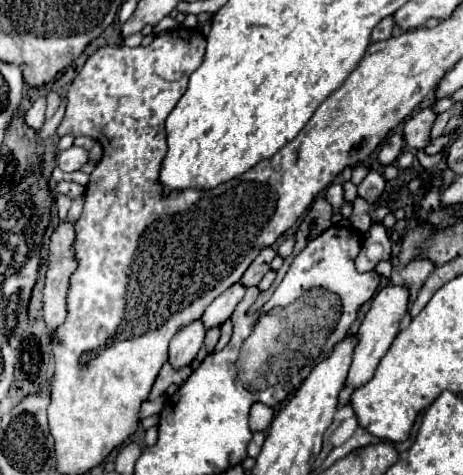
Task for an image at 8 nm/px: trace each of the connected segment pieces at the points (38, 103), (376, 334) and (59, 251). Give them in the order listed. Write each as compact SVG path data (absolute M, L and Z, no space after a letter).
M38 97L32 107L26 111L26 125L32 129L40 129L44 123L44 111L46 111L46 97Z
M386 285L384 289L380 289L374 295L372 305L370 305L360 329L358 329L358 345L354 349L354 359L352 359L352 365L350 365L346 387L340 393L340 407L348 403L352 391L356 387L360 387L360 385L364 385L372 379L372 373L374 373L376 365L386 355L386 351L390 349L394 337L398 335L398 325L400 325L402 317L408 313L408 299L410 299L410 289L406 285Z
M60 223L50 241L50 259L44 287L44 321L50 329L56 329L66 319L66 293L68 279L76 269L72 253L74 225Z

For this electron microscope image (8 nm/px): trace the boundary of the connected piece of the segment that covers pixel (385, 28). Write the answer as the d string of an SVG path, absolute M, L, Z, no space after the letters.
M386 17L382 19L374 31L372 31L372 41L382 41L382 39L390 39L392 37L392 29L394 29L394 19Z

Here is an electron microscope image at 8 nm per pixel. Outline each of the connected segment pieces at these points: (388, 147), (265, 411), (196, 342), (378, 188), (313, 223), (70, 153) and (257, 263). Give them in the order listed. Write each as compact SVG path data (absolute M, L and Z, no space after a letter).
M400 133L390 135L390 137L384 141L384 145L380 147L380 151L378 151L378 163L384 165L384 167L390 165L390 163L394 163L394 161L398 159L398 155L402 153L402 147L404 147L402 135L400 135Z
M254 403L250 409L250 429L266 431L274 419L274 411L264 403Z
M200 319L188 323L184 329L180 329L172 343L170 343L170 363L180 369L180 367L186 367L194 361L196 353L200 351L200 345L204 341L204 335L206 335L206 327Z
M368 171L368 175L358 185L358 195L364 197L368 203L374 203L384 193L384 177L378 171Z
M316 199L308 211L308 215L302 219L302 223L296 229L296 245L292 257L284 261L284 265L290 263L312 239L316 239L320 233L324 233L328 227L332 227L332 205L326 199Z
M72 145L70 149L60 151L56 161L58 161L58 167L62 171L76 171L76 169L80 169L88 161L88 151L82 149L82 147L74 147Z
M266 247L260 251L260 255L250 263L250 267L246 269L246 273L242 275L240 283L244 283L246 287L258 285L260 279L270 271L270 261L276 257L276 251L272 247Z

